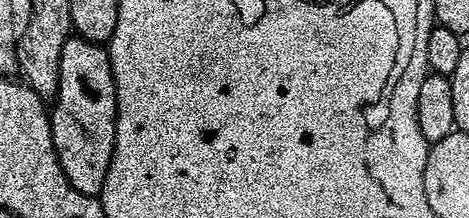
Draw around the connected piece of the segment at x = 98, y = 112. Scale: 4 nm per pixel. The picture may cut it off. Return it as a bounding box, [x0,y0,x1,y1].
[49,34,116,197]

